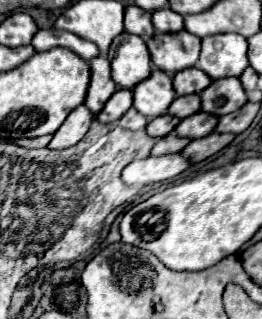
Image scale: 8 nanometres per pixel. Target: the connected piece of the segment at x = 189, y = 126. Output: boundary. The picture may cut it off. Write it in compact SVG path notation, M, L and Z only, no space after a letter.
M196 112L194 116L188 116L184 120L180 120L180 124L176 126L176 134L180 138L200 138L200 136L208 136L218 124L218 118L206 112Z

